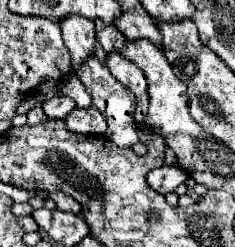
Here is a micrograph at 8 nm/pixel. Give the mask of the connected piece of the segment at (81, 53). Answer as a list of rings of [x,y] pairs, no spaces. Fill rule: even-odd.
[[[68,16],[68,20],[60,22],[60,30],[72,56],[72,70],[76,70],[90,54],[94,54],[94,22],[82,16]]]

